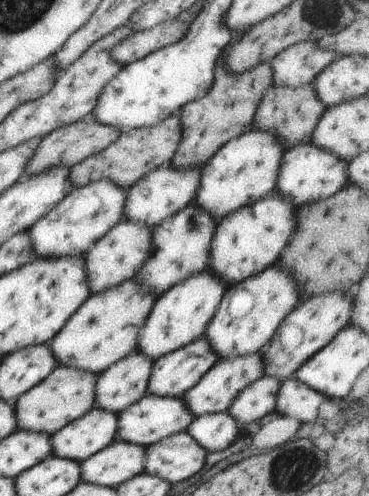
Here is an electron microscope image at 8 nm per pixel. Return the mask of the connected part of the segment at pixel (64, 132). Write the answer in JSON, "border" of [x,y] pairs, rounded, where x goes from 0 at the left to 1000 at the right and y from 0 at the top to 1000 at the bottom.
{"border":[[[255,232],[160,256],[133,274],[114,280],[114,288],[100,296],[89,319],[79,325],[68,353],[106,351],[152,335],[198,337],[222,329],[247,313],[282,304],[325,276],[328,268],[331,264],[320,258],[274,250]]]}

